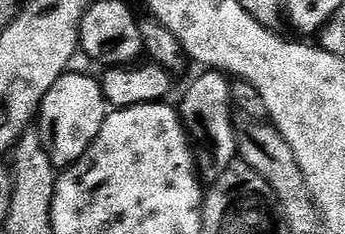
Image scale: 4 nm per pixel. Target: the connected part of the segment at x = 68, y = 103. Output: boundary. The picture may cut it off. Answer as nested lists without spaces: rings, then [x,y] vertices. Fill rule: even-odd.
[[[75,69],[66,71],[48,89],[40,108],[40,130],[50,148],[55,168],[65,169],[75,163],[96,141],[108,114],[108,104],[102,84],[90,75],[81,75]]]

